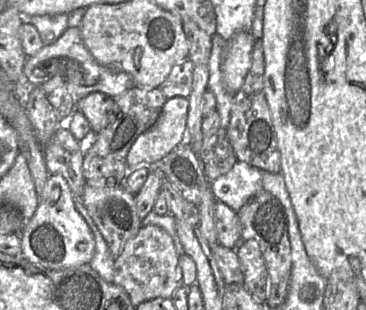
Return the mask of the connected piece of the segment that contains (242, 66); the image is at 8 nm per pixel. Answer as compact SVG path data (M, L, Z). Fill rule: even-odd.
M250 31L238 32L226 43L221 71L223 86L230 94L235 95L245 80L251 67L254 43Z

